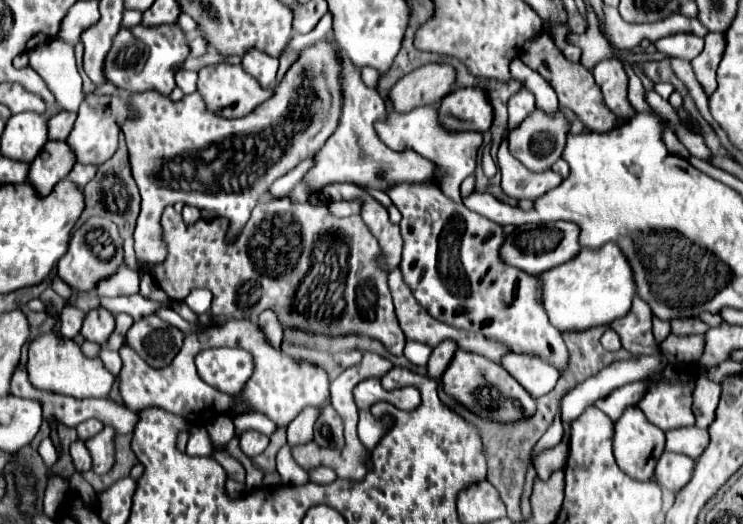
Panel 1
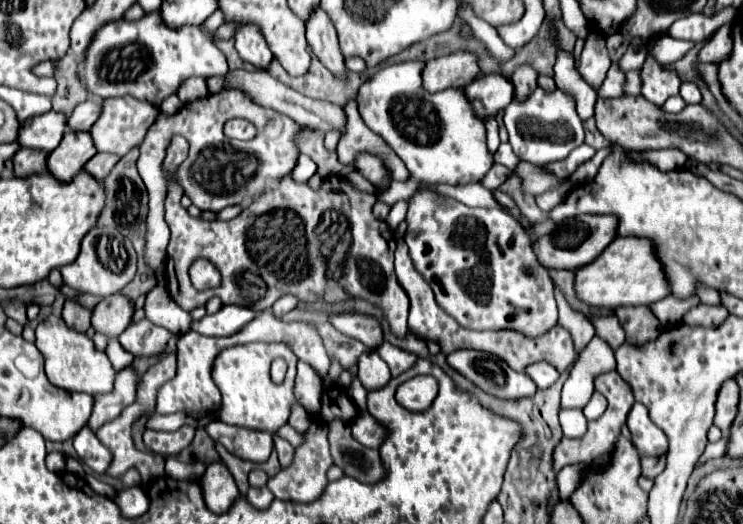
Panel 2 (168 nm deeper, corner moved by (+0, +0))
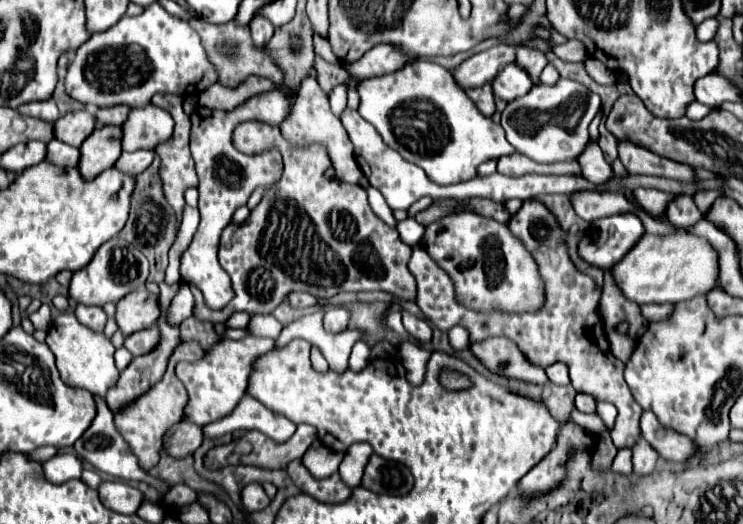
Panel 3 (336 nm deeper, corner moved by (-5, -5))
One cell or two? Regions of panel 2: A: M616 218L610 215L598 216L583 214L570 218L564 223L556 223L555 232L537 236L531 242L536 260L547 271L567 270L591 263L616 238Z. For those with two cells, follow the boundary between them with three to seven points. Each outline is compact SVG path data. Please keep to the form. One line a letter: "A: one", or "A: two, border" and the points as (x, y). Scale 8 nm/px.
A: one

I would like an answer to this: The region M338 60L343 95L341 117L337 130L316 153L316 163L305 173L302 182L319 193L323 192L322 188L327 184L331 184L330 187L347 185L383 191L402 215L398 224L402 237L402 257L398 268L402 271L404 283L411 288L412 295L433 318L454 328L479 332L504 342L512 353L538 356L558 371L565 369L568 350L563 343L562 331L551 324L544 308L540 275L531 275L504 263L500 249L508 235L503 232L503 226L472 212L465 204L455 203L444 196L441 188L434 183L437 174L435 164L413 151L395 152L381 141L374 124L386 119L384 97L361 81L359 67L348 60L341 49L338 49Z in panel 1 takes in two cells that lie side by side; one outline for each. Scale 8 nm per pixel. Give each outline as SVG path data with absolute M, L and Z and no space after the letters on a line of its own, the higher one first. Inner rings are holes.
M338 49L338 60L343 95L341 117L337 130L316 153L316 163L305 173L302 182L319 193L327 184L331 184L330 187L347 185L386 192L389 187L401 183L434 183L435 164L413 151L395 152L377 136L375 122L386 119L384 97L361 81L359 67L348 60L341 49Z
M401 183L384 193L402 215L398 224L402 237L398 268L412 295L433 318L454 328L479 332L504 342L512 353L538 356L558 371L567 367L568 350L563 343L562 331L551 324L543 305L542 278L511 267L500 257L500 249L508 236L503 232L503 226L472 212L465 204L450 200L436 183Z

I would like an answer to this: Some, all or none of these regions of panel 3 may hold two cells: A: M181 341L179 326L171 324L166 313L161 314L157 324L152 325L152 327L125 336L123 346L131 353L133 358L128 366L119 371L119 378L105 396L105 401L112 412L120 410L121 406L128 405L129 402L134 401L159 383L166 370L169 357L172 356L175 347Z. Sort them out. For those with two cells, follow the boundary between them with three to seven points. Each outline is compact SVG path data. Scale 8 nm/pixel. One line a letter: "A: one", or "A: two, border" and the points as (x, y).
A: two, border (157, 324), (159, 340), (155, 346), (147, 352), (133, 357)

